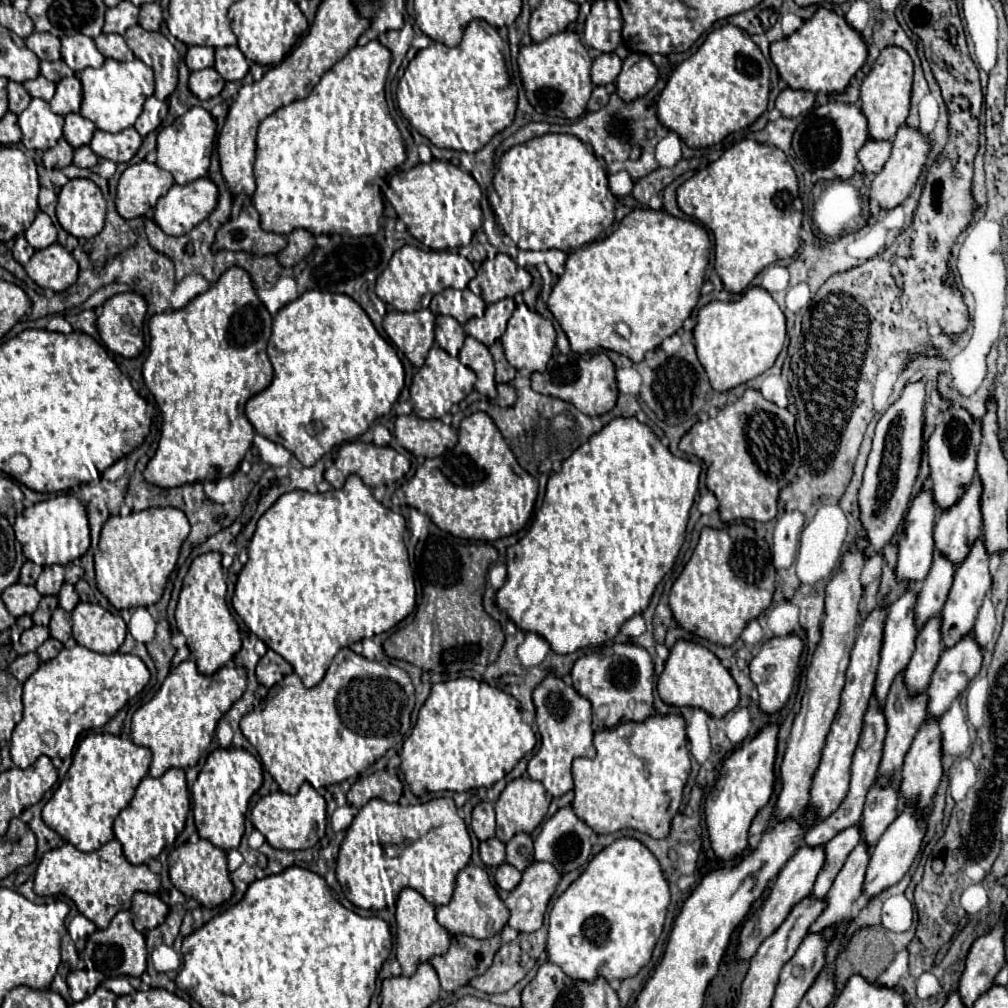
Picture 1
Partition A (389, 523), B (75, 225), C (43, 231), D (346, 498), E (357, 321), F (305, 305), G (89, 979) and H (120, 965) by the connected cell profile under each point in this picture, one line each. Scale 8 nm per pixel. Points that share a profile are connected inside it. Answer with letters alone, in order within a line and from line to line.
A D
B
C
E F
G
H

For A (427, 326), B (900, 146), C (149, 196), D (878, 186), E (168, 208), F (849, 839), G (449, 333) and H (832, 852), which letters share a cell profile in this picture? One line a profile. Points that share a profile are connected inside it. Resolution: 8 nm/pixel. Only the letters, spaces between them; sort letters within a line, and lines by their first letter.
A
B D
C
E
F H
G

